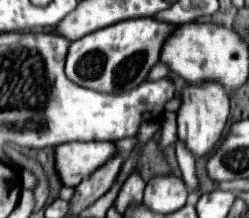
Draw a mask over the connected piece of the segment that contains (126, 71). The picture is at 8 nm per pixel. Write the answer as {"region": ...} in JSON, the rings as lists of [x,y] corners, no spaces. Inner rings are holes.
{"region":[[[140,17],[94,31],[70,45],[66,75],[72,83],[100,93],[114,95],[134,89],[146,79],[148,71],[158,63],[162,45],[174,29],[176,25],[162,23],[152,17]]]}

